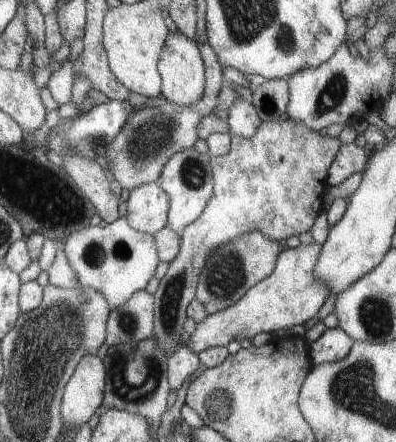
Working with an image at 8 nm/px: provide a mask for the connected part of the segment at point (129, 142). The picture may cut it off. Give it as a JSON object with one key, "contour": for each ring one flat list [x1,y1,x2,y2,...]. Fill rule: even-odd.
{"contour":[[197,41,196,44,200,48,204,62,204,95,201,96,201,99,190,106,180,106,161,99,161,102,153,107,135,109,119,128,115,138,109,140,107,148,103,150,105,152,103,156,107,160,106,171,108,171,109,178,117,181,121,188,127,191,140,187,141,184,158,181,164,165,177,152,185,148,193,148,193,144,199,138,197,124,216,107,217,96,225,82,222,68,207,41]]}

